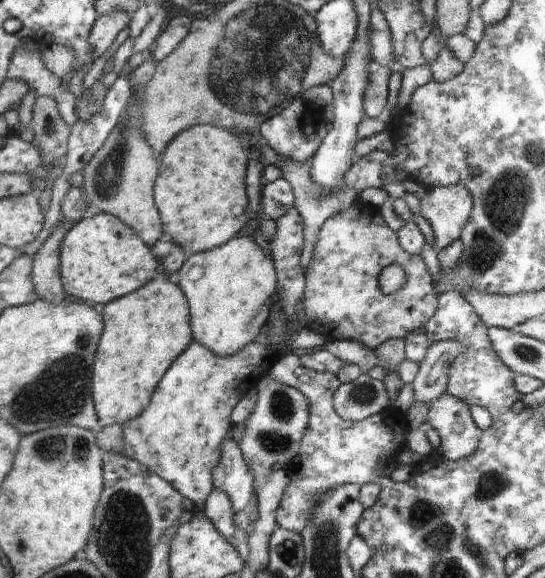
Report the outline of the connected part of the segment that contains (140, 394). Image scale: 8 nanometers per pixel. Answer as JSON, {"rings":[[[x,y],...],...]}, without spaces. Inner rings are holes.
{"rings":[[[153,279],[139,290],[102,306],[105,315],[109,315],[109,331],[105,331],[105,339],[100,339],[101,355],[97,355],[97,371],[92,371],[93,376],[97,375],[97,379],[92,382],[92,396],[100,428],[113,424],[124,426],[141,415],[149,407],[154,392],[173,360],[194,342],[190,326],[190,307],[177,281]]]}

